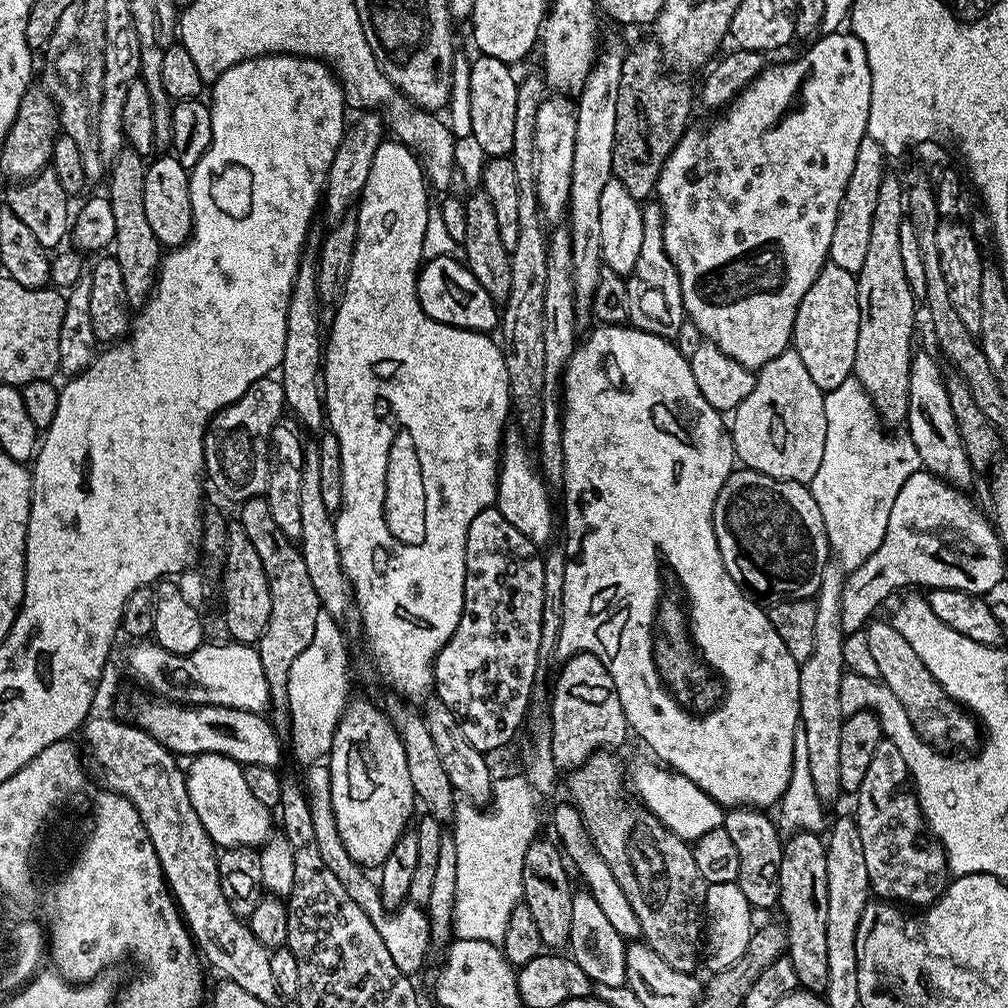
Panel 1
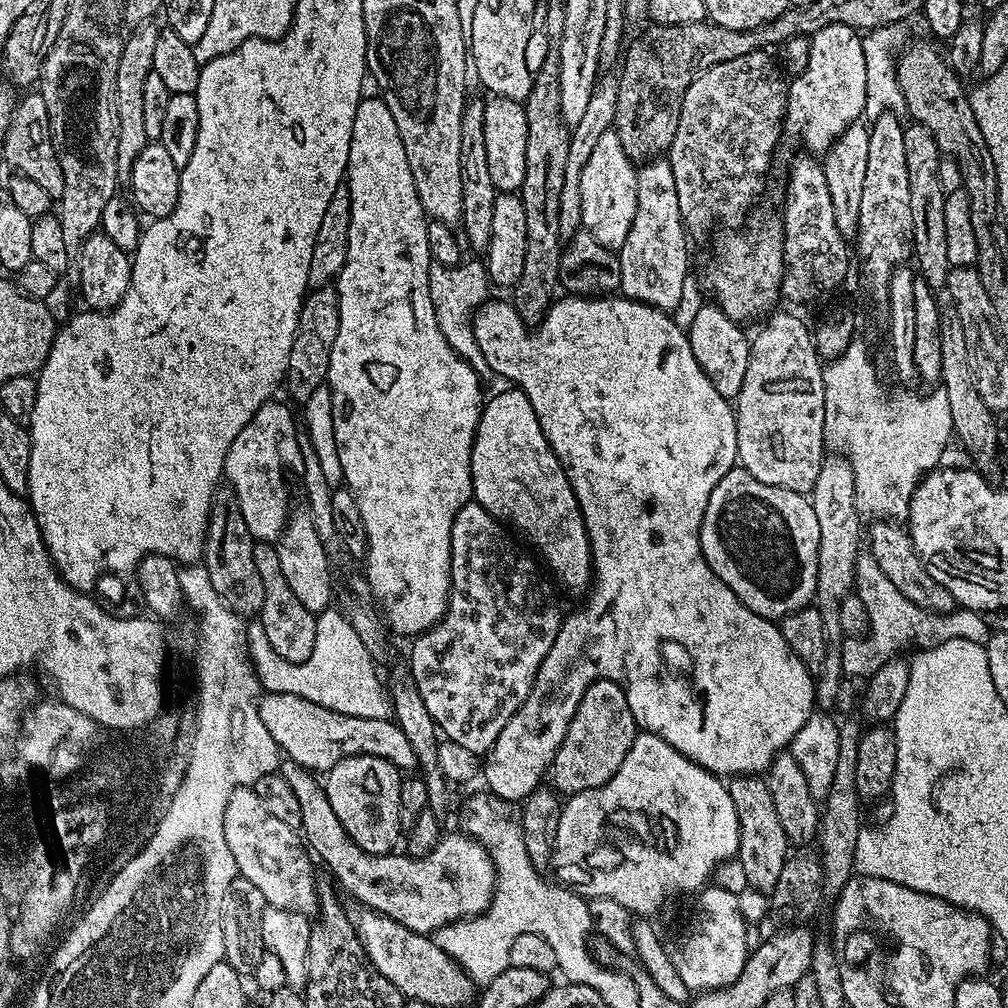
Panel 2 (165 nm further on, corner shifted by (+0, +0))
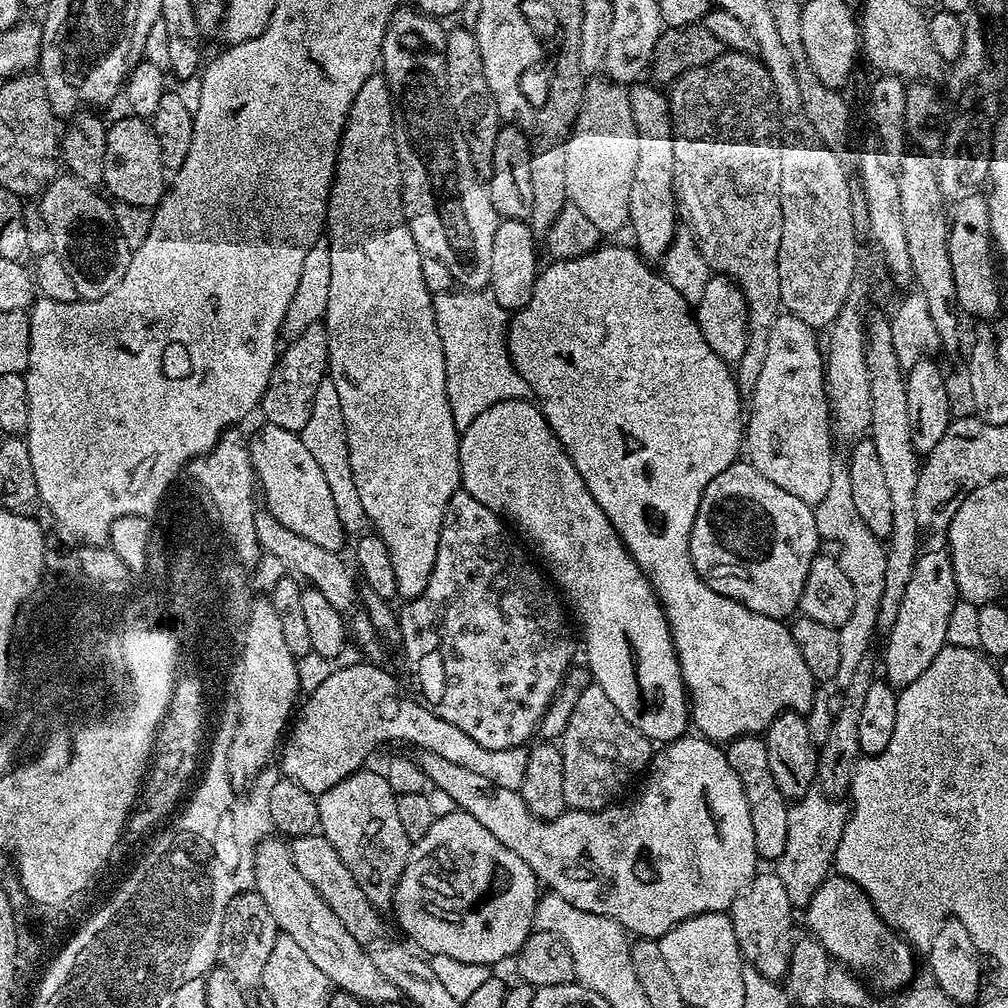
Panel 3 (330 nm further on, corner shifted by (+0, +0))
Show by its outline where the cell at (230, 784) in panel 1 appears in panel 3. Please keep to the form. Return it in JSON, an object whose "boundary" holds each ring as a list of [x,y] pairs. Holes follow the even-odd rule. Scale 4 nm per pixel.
{"boundary":[[[264,838],[257,843],[254,854],[255,891],[266,902],[270,914],[276,920],[276,927],[283,935],[294,938],[302,950],[306,950],[310,962],[326,974],[329,985],[333,989],[350,994],[364,1001],[365,1005],[392,1004],[401,999],[401,992],[394,982],[390,982],[370,962],[367,947],[357,942],[354,934],[342,926],[338,914],[326,906],[322,894],[302,878],[298,866],[294,866],[292,849],[283,839]]]}

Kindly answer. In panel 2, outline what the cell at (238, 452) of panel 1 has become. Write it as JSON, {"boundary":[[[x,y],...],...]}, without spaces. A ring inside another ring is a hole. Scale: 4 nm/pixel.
{"boundary":[[[276,398],[267,400],[254,418],[246,422],[242,434],[234,438],[224,463],[223,479],[238,498],[242,518],[246,518],[246,526],[256,542],[279,541],[290,515],[288,484],[280,470],[284,464],[295,465],[300,458],[300,447],[296,441],[297,417],[295,420],[291,410],[278,401]]]}

